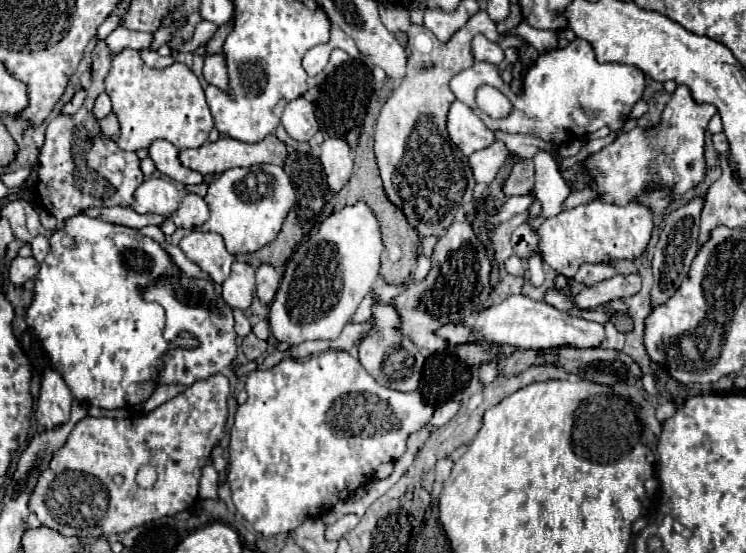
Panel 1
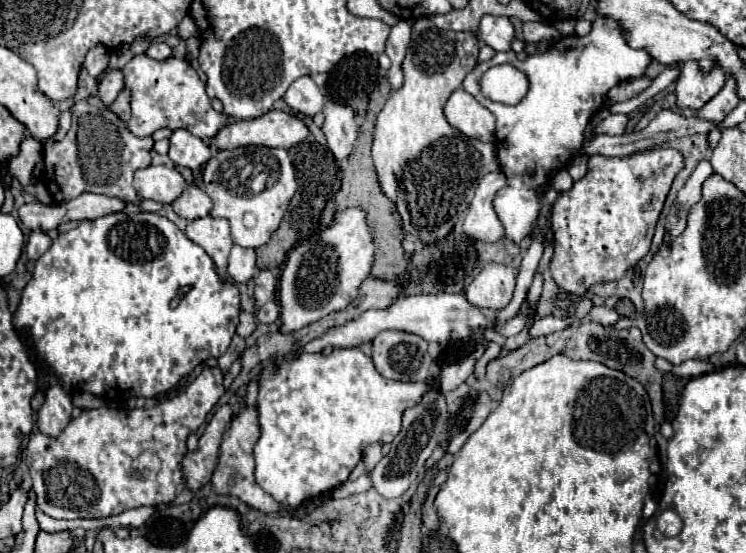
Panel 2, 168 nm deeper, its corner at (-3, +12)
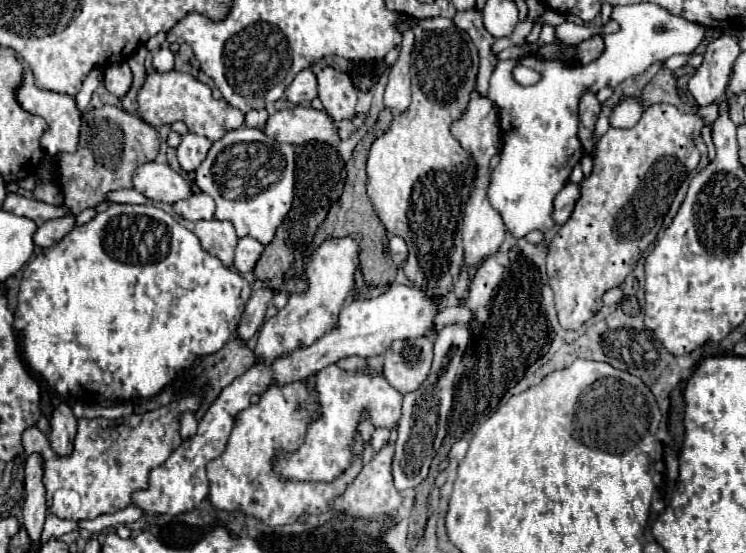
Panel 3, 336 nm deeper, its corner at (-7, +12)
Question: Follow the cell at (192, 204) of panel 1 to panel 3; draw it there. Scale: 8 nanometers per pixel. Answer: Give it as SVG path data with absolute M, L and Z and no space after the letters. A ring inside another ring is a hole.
M196 192L190 198L176 202L174 212L192 222L212 220L214 218L214 198L204 192Z

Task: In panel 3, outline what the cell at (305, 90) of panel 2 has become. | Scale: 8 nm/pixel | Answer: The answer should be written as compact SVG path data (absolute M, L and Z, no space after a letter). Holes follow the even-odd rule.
M302 70L286 90L286 100L292 104L312 102L318 96L318 82L312 70Z

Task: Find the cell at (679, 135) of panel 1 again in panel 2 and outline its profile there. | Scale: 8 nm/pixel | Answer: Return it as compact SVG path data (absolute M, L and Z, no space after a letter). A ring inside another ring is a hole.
M688 60L682 68L680 78L676 80L676 98L680 108L702 108L708 100L712 100L724 86L726 72L722 68L712 68L710 72L702 72L694 60Z

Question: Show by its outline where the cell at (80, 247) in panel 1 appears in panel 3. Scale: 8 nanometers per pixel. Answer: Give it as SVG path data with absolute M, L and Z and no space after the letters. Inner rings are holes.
M112 204L106 212L96 214L88 224L74 226L72 232L68 232L58 244L42 250L36 254L32 262L28 262L20 294L18 294L18 306L14 312L14 328L24 334L24 358L26 362L64 398L74 402L92 402L92 404L120 404L130 402L134 398L150 398L158 394L166 384L170 384L178 372L190 368L196 358L208 356L218 352L226 346L234 330L238 328L238 322L242 318L244 306L250 300L250 284L230 268L224 268L224 264L208 254L194 232L186 230L182 224L178 224L168 212L156 206L132 206L132 204Z

